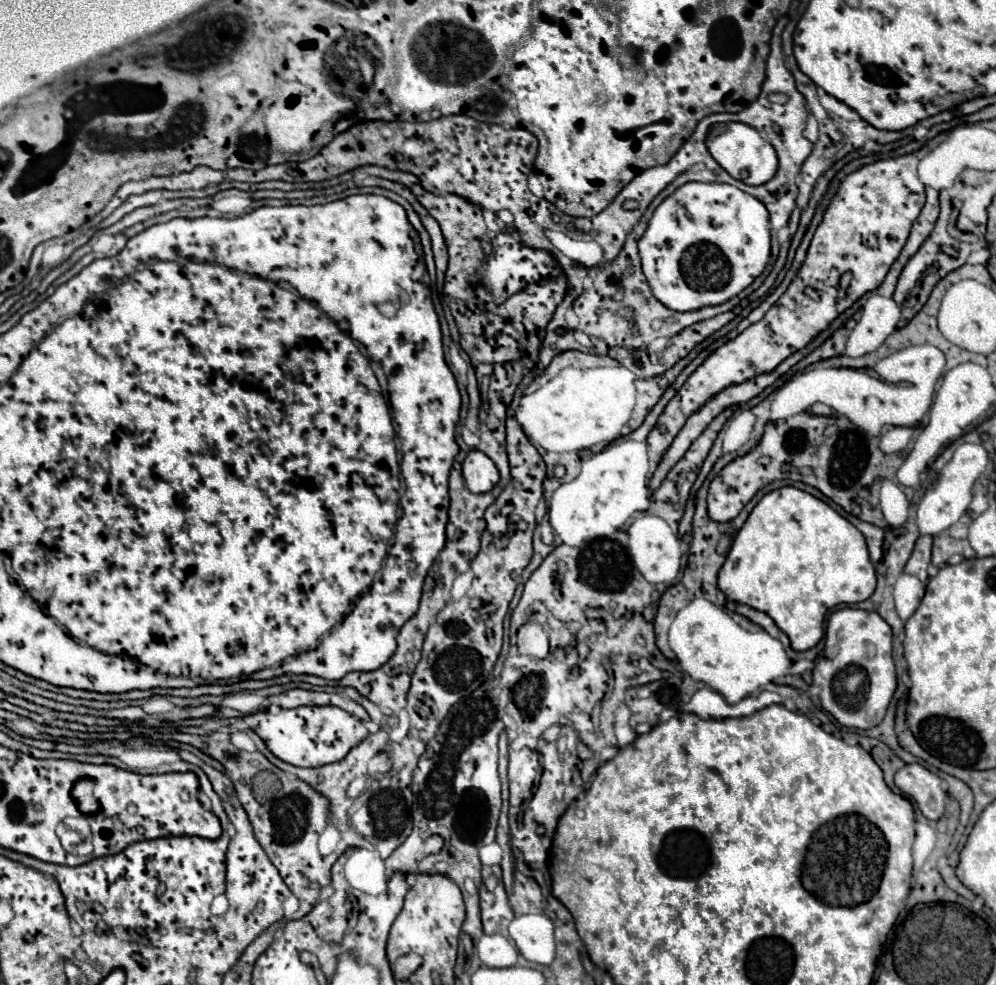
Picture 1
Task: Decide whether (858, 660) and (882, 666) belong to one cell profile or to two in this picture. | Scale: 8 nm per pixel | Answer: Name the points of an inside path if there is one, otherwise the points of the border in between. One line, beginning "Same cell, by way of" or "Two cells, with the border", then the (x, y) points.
Same cell, by way of (870, 664)

